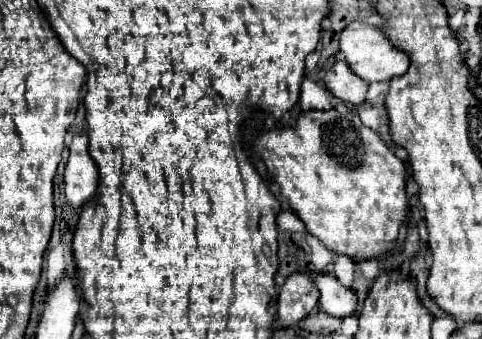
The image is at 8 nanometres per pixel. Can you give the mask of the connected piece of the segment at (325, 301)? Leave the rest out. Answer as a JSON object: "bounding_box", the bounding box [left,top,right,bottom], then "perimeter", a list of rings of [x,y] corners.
{"bounding_box":[314,273,356,317],"perimeter":[[[330,273],[314,275],[314,285],[320,291],[318,309],[334,315],[334,317],[348,317],[356,311],[356,295],[352,289],[338,283],[338,279]]]}

